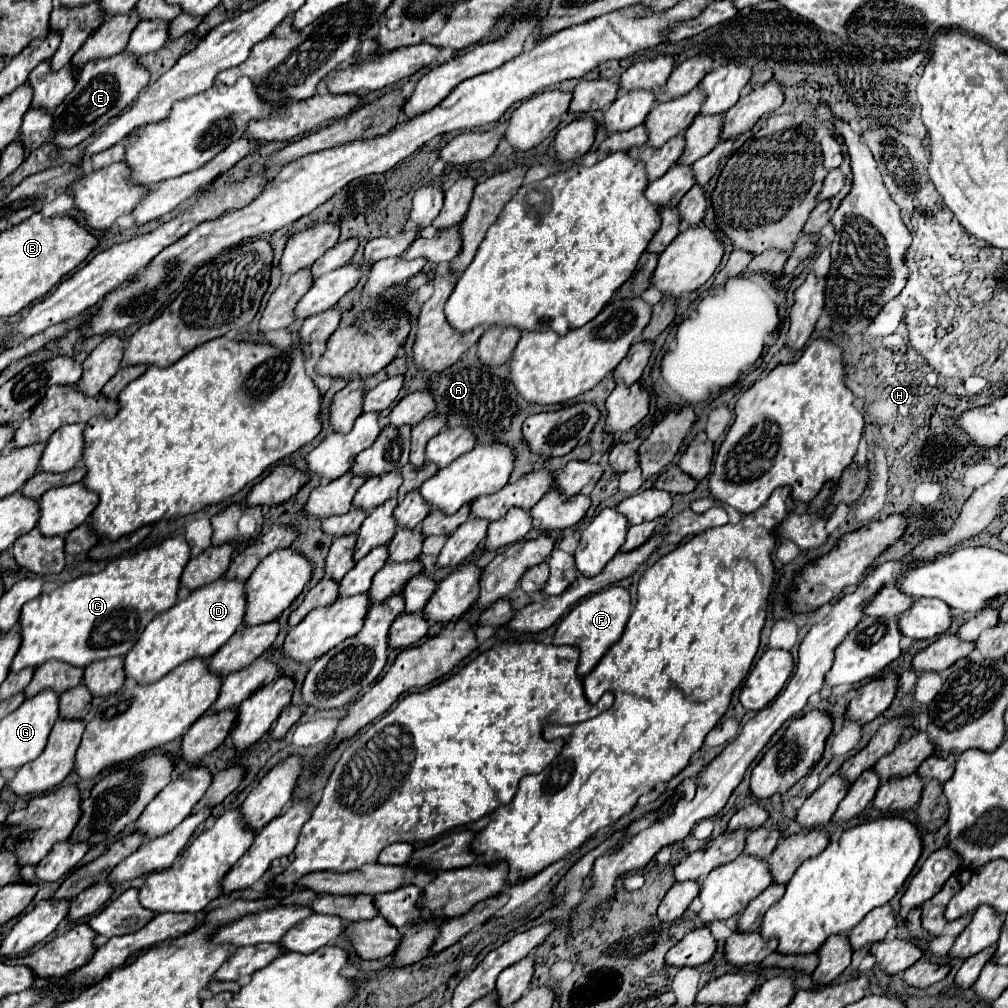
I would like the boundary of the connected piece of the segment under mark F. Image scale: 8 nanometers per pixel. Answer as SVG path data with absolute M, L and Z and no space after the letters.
M607 588L603 592L593 594L591 598L581 600L557 626L555 636L553 636L553 644L569 644L581 650L579 656L579 666L577 672L579 676L585 676L587 672L591 672L595 668L595 664L601 660L601 656L619 640L619 636L625 630L625 624L629 620L629 612L631 612L631 600L629 600L629 592L625 588Z

